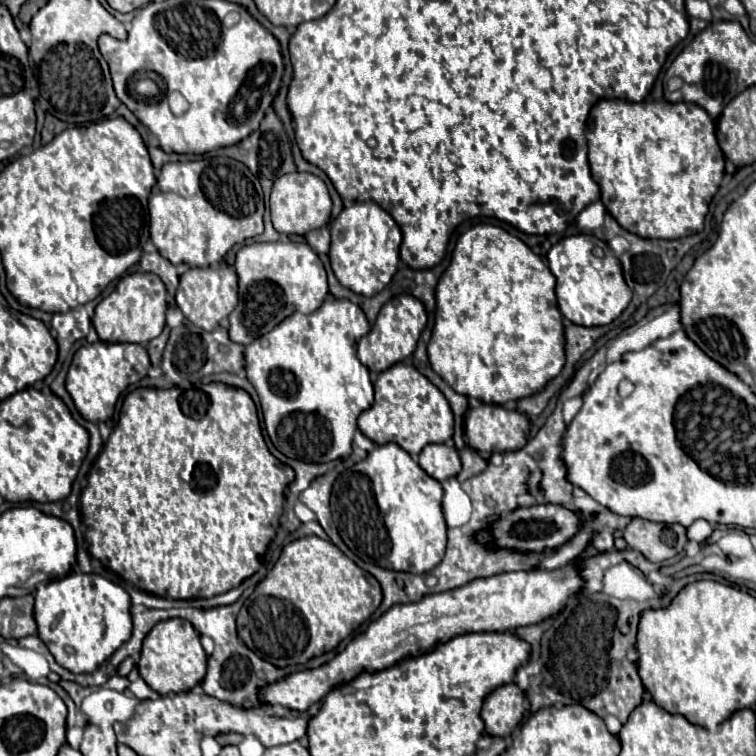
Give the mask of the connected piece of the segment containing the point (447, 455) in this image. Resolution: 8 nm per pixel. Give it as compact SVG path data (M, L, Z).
M427 445L421 455L419 455L419 465L421 469L431 475L437 481L445 481L449 477L455 477L461 469L461 459L455 447L451 445Z

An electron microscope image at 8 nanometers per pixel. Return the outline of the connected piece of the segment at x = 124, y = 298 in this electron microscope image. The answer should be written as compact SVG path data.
M129 273L125 275L115 291L99 301L93 315L93 327L101 341L107 343L149 343L161 335L165 327L167 291L163 281L153 273Z

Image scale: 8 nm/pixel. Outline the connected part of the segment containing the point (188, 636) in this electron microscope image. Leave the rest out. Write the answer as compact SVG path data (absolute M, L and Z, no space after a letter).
M167 619L159 621L143 639L141 659L137 663L139 675L143 681L161 695L167 693L181 693L199 685L207 671L207 655L201 647L199 633L187 619Z

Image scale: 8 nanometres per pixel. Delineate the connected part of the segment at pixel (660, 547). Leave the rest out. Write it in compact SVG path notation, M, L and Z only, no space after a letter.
M631 519L631 523L623 531L623 539L631 549L637 549L645 559L649 561L665 561L677 555L677 549L673 545L667 545L661 539L665 525L653 523L645 519Z

